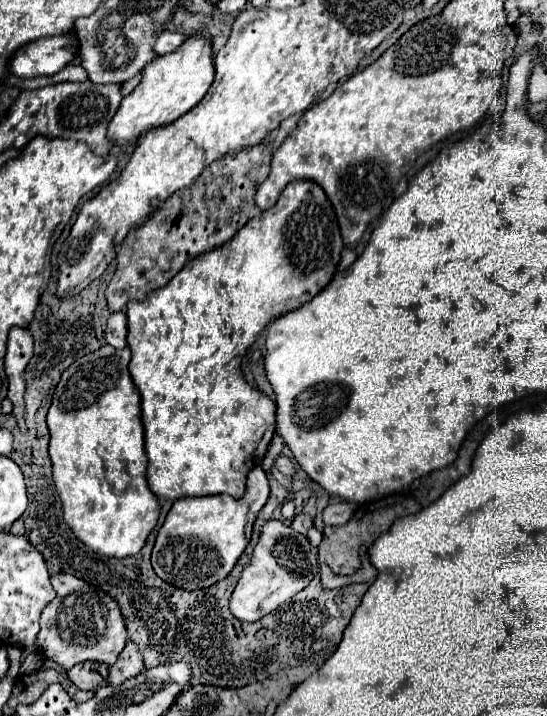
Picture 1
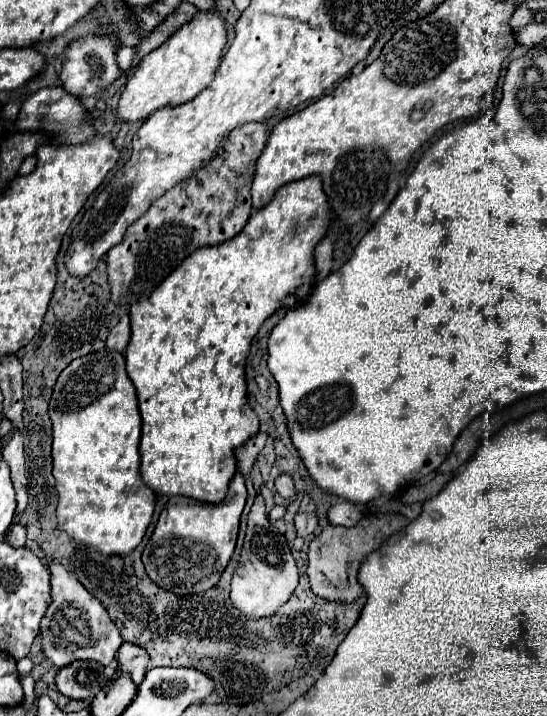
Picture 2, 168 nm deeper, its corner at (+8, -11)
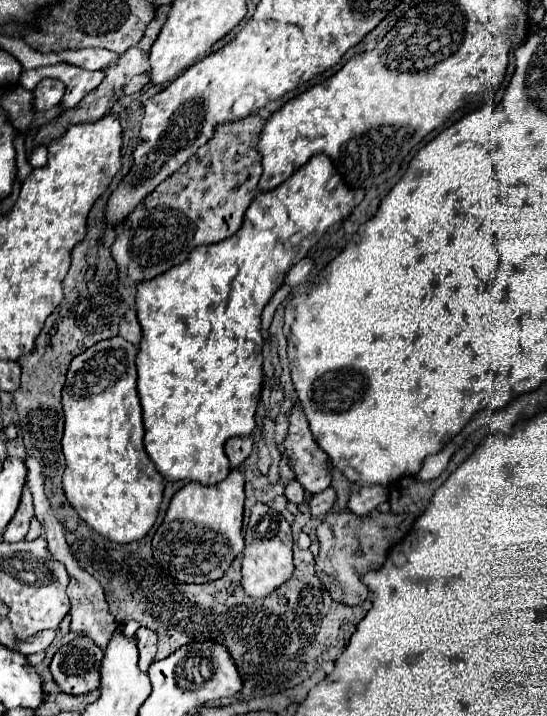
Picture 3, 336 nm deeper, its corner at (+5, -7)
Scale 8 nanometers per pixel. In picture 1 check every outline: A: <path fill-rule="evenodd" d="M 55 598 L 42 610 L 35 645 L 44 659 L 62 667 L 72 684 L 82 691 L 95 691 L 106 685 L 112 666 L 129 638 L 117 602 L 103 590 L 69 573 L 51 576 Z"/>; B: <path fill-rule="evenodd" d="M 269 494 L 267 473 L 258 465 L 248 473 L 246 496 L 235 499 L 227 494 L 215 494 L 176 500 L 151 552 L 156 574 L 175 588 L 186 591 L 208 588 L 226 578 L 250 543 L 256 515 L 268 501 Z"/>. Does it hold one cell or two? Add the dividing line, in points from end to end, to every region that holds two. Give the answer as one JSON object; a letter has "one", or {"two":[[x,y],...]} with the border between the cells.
{"A":{"two":[[109,665],[101,661],[87,660],[80,661],[64,671]]},"B":"one"}

